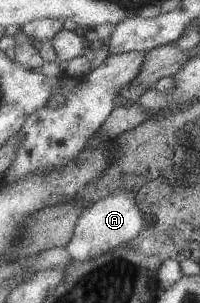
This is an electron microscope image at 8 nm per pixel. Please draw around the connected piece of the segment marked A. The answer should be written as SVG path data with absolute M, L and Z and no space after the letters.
M119 189L119 191L111 193L109 197L94 202L79 217L75 237L69 245L66 245L73 260L91 261L91 259L97 259L109 250L133 241L141 233L145 220L139 207L137 207L135 196L131 197L131 192L129 189Z

